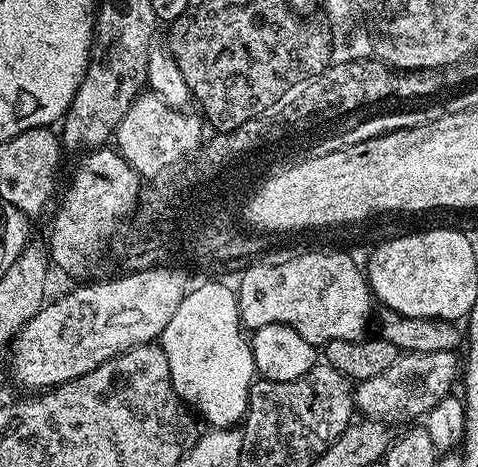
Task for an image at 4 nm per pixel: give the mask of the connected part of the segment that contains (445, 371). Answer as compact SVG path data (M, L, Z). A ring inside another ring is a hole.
M409 352L400 355L397 362L393 362L393 366L389 366L389 370L384 370L382 374L377 374L377 378L369 378L368 380L360 380L353 388L353 403L360 417L374 420L376 422L392 422L391 420L411 420L407 422L415 422L418 418L426 417L429 410L433 410L433 406L437 406L437 402L441 402L441 398L452 395L456 386L457 377L461 372L461 360L455 352L434 352L433 354L421 354L420 352Z

